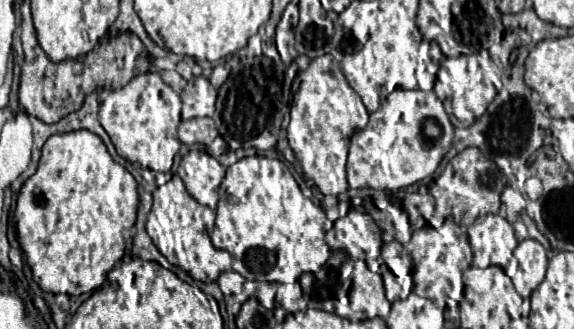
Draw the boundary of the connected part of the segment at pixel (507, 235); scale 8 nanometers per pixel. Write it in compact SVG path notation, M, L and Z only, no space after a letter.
M498 214L480 216L468 228L468 240L474 252L474 266L488 268L492 264L506 266L518 244L512 224Z

